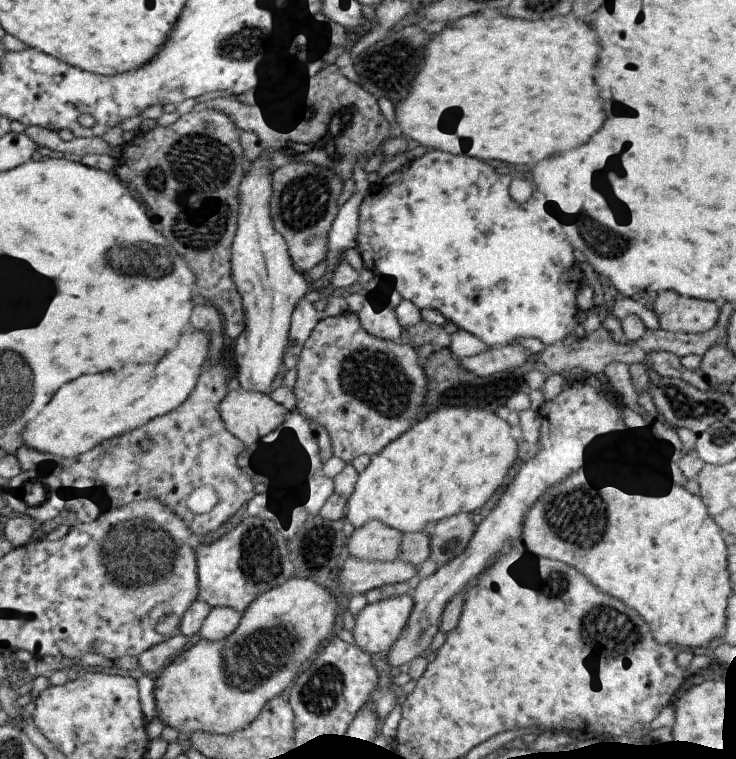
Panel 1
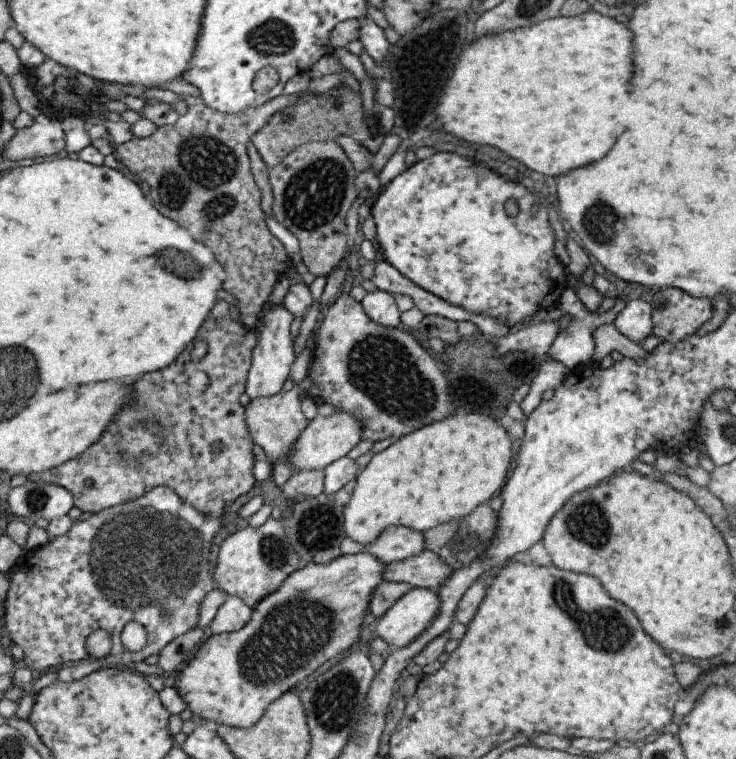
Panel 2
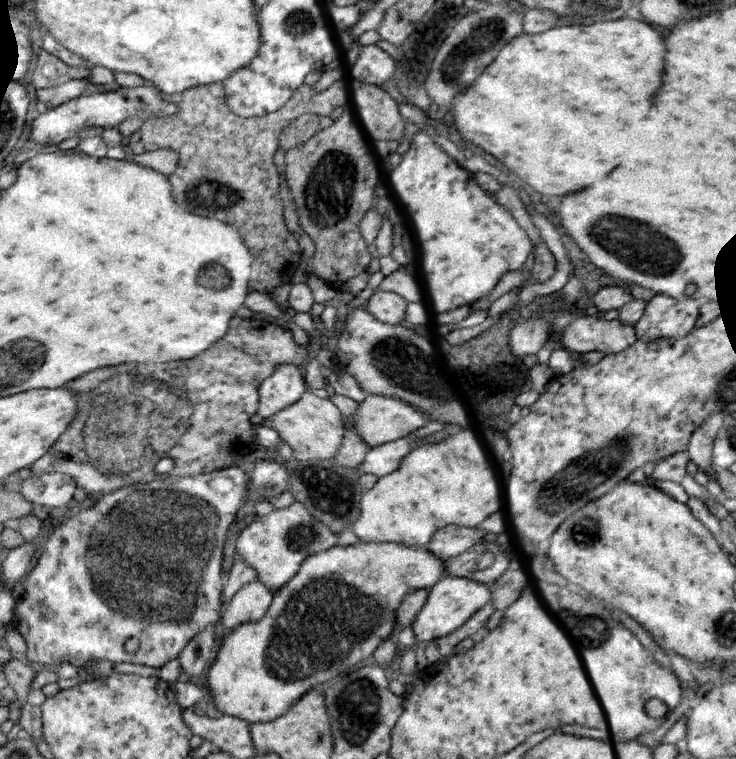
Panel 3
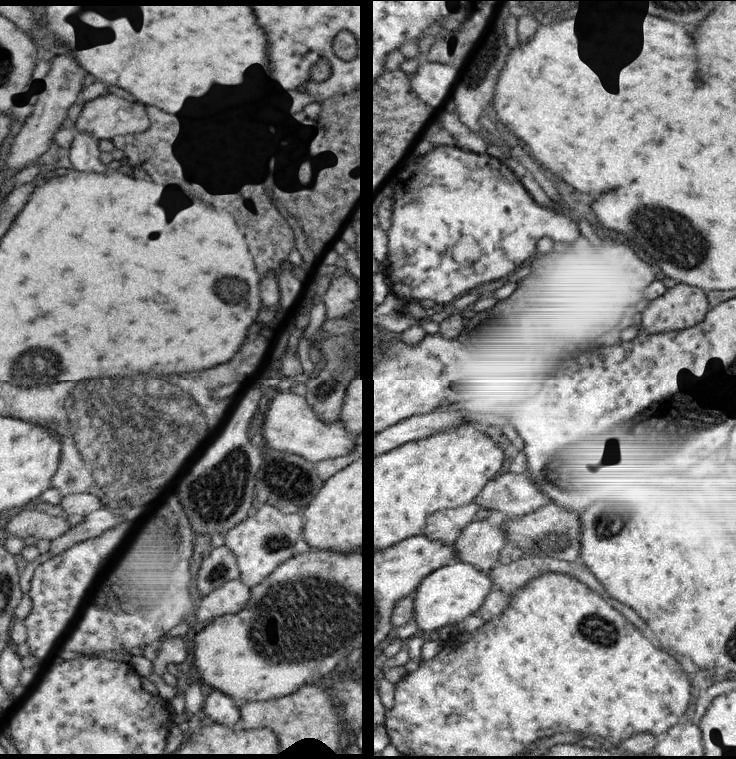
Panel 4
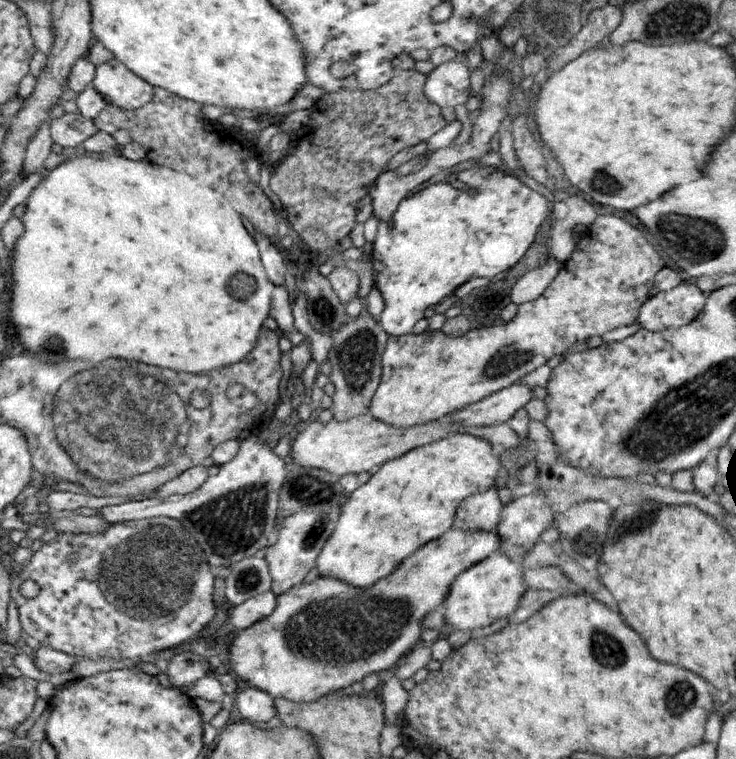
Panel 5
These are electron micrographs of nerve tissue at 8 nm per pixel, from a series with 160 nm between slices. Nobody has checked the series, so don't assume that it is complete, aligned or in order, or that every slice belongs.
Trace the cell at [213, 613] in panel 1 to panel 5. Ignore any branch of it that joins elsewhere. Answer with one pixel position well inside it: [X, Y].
[245, 614]

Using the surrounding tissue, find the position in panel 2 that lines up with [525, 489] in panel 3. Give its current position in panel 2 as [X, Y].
[536, 474]

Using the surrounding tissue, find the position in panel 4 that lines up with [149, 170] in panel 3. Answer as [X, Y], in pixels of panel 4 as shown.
[139, 184]

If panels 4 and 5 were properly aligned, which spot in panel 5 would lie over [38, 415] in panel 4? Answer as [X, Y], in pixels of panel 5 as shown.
[27, 414]

